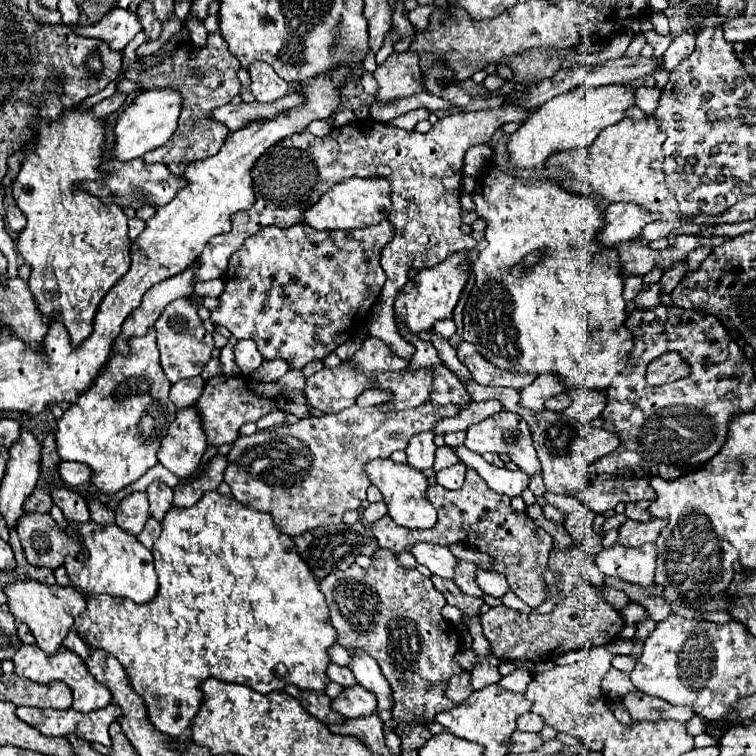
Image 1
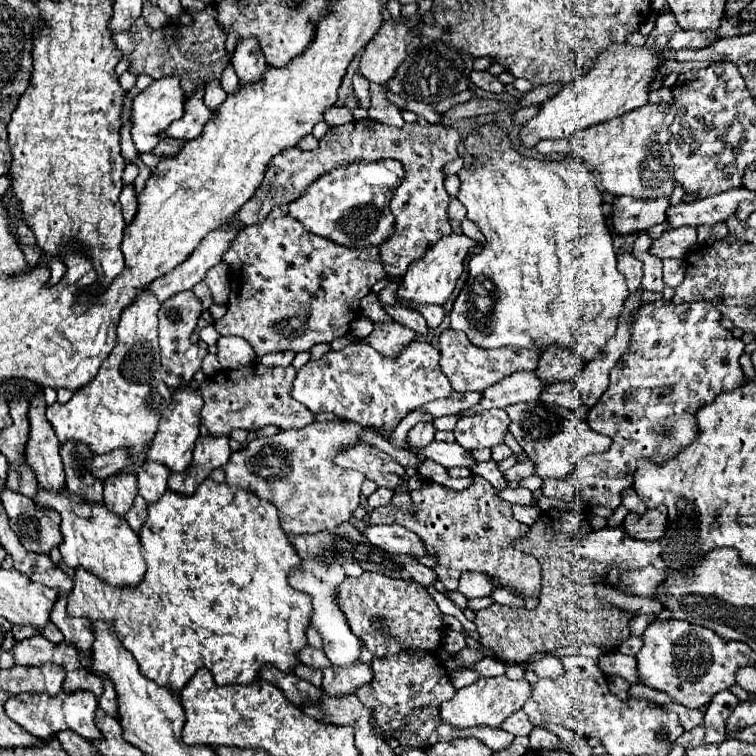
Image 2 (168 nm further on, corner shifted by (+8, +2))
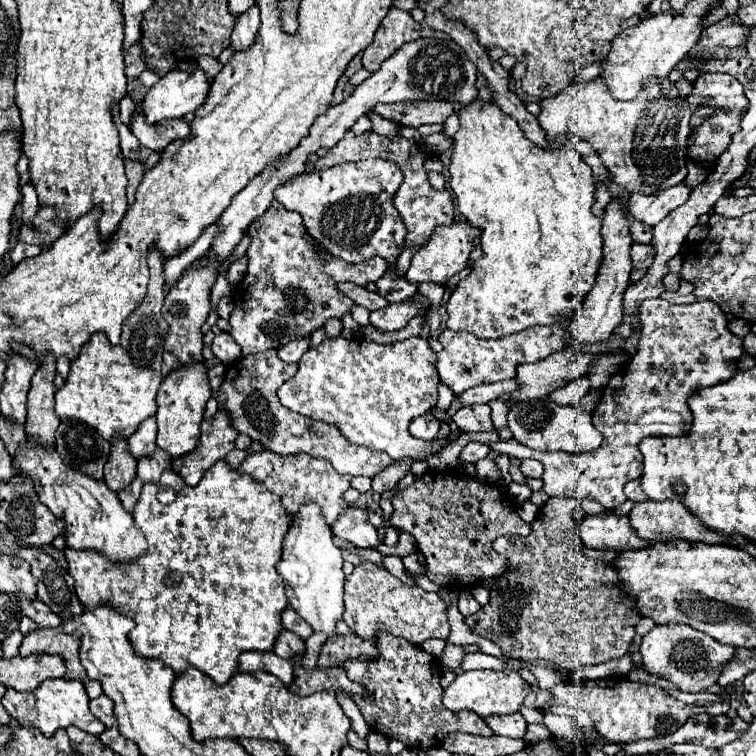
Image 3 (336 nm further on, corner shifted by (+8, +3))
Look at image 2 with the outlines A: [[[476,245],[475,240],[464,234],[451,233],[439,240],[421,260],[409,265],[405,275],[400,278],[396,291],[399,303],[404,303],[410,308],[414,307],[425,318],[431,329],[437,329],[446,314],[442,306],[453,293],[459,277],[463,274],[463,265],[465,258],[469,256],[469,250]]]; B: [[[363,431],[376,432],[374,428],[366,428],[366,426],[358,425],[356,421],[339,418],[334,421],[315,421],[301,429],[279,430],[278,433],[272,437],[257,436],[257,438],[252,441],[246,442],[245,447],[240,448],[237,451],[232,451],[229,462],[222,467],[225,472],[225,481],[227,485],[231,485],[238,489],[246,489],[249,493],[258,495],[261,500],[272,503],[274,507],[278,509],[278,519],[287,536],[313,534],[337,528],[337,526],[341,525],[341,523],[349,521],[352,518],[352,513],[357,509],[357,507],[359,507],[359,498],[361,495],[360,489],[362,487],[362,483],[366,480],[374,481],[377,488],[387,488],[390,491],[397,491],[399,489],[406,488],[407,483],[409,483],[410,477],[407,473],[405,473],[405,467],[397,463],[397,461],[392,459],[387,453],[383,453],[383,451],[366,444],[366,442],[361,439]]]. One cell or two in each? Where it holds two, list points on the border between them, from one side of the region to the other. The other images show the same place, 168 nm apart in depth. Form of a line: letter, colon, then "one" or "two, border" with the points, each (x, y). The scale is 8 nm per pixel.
A: two, border (403, 302), (438, 304), (441, 306)
B: two, border (365, 443), (350, 446), (339, 452), (332, 460), (345, 469), (358, 471), (366, 479)

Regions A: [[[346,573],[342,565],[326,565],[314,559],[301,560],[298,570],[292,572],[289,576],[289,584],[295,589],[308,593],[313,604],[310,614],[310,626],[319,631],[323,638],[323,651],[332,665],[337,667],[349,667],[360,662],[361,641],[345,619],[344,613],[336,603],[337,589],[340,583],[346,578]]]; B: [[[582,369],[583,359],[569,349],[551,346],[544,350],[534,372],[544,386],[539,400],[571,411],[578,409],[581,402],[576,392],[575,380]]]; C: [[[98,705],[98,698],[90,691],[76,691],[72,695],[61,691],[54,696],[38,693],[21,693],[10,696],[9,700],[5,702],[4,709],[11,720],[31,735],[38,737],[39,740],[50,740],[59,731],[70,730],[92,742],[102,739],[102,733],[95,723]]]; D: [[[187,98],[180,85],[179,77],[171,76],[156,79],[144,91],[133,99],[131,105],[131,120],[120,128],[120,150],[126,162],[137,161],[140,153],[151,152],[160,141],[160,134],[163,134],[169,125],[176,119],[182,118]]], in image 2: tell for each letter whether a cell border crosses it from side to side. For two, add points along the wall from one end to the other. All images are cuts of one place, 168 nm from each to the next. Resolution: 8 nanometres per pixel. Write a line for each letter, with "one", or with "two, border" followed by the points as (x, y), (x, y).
A: one
B: two, border (574, 381), (572, 379), (557, 381), (544, 386)
C: one
D: two, border (130, 123), (129, 134), (139, 154)

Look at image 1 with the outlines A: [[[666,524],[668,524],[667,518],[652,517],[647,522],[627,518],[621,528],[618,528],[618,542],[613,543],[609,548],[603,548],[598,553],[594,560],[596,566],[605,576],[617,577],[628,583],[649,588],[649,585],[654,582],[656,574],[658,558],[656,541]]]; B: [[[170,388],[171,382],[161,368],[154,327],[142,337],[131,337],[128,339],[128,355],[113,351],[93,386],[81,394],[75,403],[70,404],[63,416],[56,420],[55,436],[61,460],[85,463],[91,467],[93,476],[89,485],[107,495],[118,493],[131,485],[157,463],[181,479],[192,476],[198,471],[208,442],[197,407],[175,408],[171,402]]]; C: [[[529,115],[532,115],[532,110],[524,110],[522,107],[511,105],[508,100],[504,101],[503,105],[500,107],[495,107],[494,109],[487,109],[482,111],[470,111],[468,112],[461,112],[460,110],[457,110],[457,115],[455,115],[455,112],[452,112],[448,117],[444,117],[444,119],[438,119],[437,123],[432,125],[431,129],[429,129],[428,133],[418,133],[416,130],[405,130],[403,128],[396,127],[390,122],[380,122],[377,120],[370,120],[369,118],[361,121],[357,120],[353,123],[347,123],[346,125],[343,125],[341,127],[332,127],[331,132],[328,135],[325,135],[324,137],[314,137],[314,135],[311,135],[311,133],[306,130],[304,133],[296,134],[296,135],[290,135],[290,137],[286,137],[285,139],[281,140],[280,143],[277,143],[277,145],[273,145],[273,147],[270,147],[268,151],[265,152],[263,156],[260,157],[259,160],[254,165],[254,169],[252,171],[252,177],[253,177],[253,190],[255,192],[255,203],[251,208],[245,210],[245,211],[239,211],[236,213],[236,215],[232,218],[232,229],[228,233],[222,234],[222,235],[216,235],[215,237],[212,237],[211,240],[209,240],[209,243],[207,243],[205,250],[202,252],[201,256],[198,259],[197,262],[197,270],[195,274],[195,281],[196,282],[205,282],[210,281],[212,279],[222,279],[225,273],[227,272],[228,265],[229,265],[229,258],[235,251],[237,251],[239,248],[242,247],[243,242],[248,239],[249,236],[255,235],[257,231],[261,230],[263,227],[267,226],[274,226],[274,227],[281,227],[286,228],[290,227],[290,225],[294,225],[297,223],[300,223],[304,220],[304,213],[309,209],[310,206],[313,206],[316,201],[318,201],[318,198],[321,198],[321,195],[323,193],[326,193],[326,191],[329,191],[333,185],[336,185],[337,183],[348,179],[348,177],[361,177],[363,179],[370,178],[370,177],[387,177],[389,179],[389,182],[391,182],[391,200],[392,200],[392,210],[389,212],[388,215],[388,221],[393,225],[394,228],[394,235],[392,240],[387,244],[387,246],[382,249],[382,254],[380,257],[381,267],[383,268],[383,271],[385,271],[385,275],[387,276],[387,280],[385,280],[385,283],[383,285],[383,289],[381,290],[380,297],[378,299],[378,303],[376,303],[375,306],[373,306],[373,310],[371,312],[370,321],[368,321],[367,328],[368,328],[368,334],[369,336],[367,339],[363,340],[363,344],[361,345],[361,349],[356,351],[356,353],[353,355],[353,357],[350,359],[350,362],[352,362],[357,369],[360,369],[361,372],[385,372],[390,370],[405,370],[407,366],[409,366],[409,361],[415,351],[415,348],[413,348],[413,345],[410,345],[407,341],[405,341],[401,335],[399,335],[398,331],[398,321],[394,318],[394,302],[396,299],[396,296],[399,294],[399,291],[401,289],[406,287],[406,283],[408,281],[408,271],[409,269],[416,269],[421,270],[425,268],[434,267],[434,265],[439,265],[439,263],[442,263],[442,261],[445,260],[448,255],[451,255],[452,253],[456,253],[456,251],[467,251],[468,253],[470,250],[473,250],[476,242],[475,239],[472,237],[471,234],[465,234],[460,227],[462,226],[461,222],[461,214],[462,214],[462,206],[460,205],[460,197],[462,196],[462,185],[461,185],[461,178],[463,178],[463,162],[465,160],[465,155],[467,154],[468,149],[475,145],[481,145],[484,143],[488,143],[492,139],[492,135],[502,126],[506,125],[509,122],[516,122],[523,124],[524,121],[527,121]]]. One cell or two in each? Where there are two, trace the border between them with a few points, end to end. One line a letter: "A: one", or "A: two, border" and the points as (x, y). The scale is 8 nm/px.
A: two, border (618, 542), (634, 547), (644, 542), (655, 542)
B: two, border (178, 410), (156, 450), (158, 462)
C: two, border (369, 335), (377, 336), (396, 354), (409, 360)

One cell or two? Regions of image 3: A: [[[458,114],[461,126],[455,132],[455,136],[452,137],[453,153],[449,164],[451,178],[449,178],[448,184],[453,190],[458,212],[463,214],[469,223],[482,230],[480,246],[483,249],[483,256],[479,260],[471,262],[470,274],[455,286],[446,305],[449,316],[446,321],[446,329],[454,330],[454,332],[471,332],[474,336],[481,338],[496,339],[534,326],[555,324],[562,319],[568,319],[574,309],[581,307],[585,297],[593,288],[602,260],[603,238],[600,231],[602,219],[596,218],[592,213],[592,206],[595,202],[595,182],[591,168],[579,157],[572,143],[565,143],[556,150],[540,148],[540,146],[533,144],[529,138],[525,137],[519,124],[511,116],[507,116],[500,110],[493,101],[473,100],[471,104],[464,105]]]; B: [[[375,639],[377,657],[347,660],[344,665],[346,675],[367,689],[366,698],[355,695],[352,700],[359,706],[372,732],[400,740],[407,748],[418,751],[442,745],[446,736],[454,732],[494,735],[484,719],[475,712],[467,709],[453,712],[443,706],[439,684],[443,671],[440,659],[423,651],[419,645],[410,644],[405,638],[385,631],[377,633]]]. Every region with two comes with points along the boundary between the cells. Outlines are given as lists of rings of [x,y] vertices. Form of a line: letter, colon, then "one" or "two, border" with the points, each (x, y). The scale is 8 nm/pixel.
A: one
B: one

